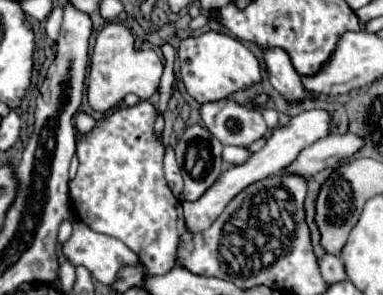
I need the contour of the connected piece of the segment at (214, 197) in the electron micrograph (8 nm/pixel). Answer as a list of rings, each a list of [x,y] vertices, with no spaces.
[[[306,110],[294,118],[290,118],[290,122],[282,128],[274,128],[272,136],[266,140],[266,144],[262,146],[262,150],[254,152],[244,164],[236,164],[232,168],[228,168],[226,172],[220,174],[220,178],[194,202],[182,202],[184,206],[184,220],[186,220],[186,228],[190,232],[202,232],[204,228],[208,228],[212,224],[212,220],[216,220],[216,216],[222,214],[222,210],[230,204],[230,200],[240,194],[246,186],[264,180],[268,176],[280,174],[284,168],[288,168],[298,154],[312,146],[316,140],[328,136],[330,132],[330,114],[326,110]]]

